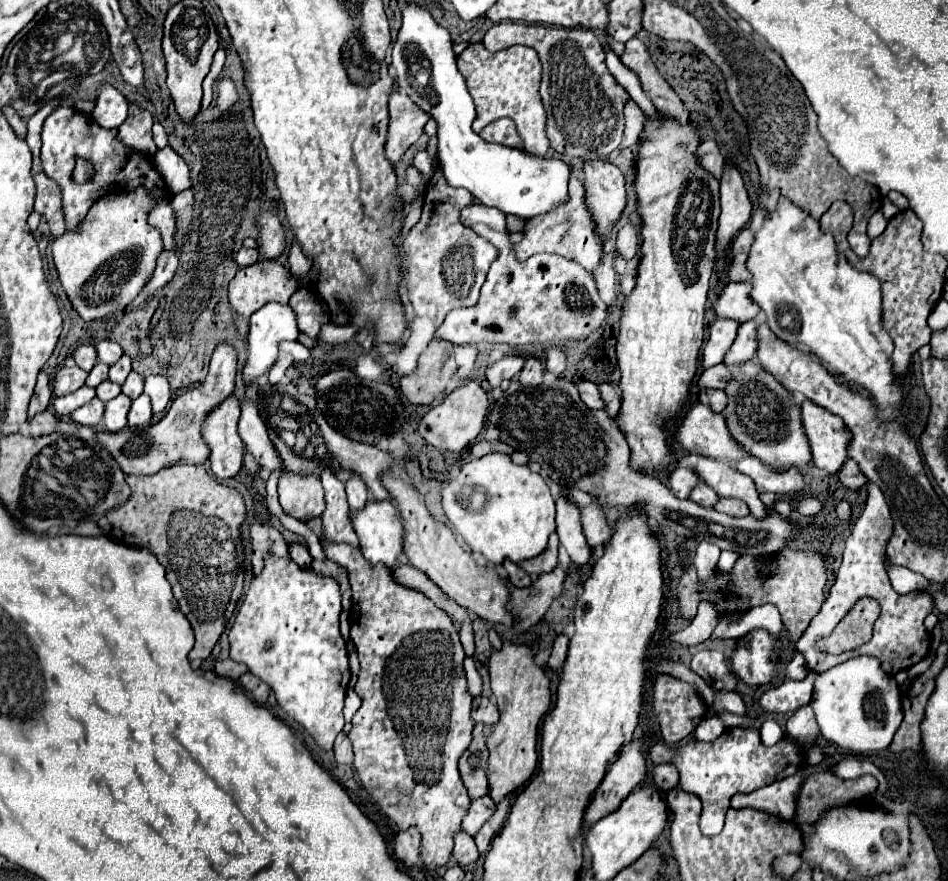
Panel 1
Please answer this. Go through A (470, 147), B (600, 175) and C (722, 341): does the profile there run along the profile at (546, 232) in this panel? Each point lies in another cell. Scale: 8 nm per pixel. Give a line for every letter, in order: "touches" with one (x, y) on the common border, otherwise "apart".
A: touches (557, 205)
B: touches (589, 209)
C: apart

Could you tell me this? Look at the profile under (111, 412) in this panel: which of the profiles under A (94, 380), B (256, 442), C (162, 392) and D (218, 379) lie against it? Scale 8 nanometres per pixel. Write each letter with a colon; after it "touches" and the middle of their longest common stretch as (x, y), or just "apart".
A: apart
B: apart
C: apart
D: touches (114, 431)

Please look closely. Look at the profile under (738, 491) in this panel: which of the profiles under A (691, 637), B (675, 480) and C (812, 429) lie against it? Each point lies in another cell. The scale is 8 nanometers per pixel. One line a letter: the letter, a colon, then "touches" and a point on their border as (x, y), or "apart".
A: apart
B: touches (695, 474)
C: apart

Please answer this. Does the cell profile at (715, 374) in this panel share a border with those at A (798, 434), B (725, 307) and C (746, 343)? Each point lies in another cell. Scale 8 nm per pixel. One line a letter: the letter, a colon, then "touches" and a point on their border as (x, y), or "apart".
A: touches (728, 380)
B: apart
C: touches (726, 366)

